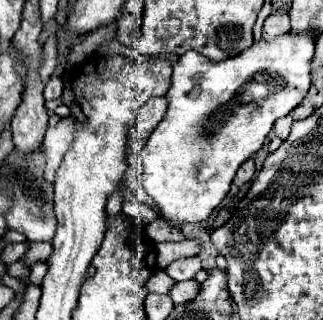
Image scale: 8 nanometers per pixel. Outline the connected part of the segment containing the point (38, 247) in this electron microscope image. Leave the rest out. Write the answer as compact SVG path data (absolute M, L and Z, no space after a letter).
M33 242L31 248L27 250L27 254L23 256L23 260L33 266L37 260L45 260L49 258L53 252L53 242Z

